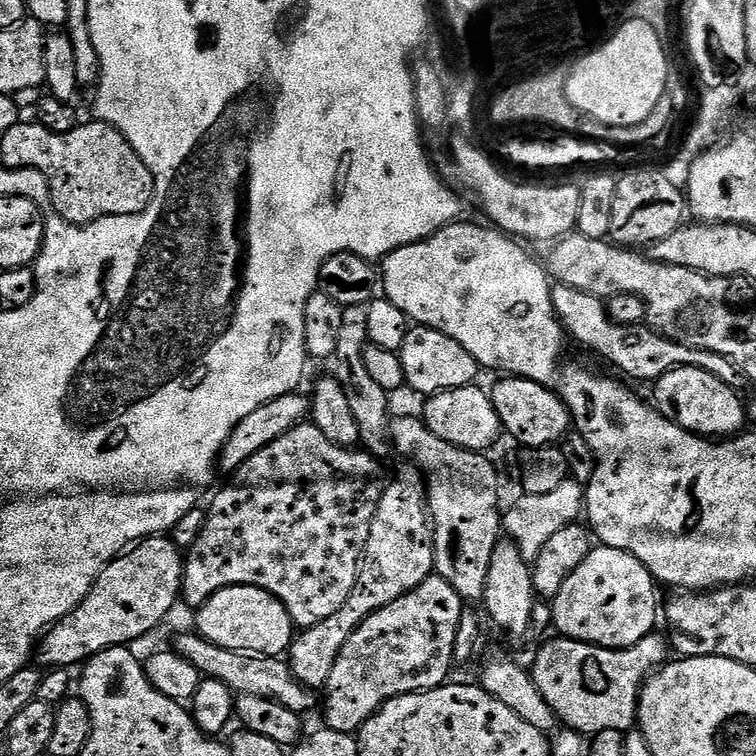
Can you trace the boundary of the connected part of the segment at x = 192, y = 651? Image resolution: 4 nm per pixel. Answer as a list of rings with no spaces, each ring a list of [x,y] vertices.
[[[189,630],[177,644],[174,644],[174,648],[182,658],[186,658],[190,662],[194,662],[194,666],[198,666],[201,677],[224,683],[236,696],[270,698],[274,702],[278,702],[278,706],[286,706],[286,710],[294,710],[301,714],[307,714],[315,704],[317,707],[317,693],[311,688],[304,687],[296,679],[287,659],[242,650],[226,650],[222,646],[214,646],[214,642],[210,642],[192,630]]]

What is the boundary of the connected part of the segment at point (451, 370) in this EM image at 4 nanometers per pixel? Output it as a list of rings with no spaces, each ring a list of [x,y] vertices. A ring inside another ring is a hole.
[[[409,327],[406,342],[402,342],[398,355],[402,362],[405,385],[409,389],[412,387],[420,398],[427,398],[446,390],[458,390],[475,385],[476,375],[481,375],[482,372],[474,354],[470,354],[466,346],[458,346],[454,338],[433,328]]]

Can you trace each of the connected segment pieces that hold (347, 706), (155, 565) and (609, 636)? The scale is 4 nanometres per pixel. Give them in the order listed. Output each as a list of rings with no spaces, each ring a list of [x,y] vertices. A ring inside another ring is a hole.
[[[435,574],[428,576],[410,594],[402,594],[390,606],[382,606],[367,616],[362,624],[346,638],[346,644],[334,662],[334,670],[330,670],[330,678],[326,678],[322,689],[322,708],[324,704],[323,723],[330,730],[359,733],[364,721],[374,715],[390,698],[410,694],[411,692],[428,692],[431,688],[439,688],[449,679],[454,671],[452,655],[454,654],[454,637],[458,634],[458,622],[466,611],[465,601],[459,599],[442,577]]]
[[[148,536],[120,553],[115,560],[110,561],[98,574],[90,594],[66,618],[53,624],[43,636],[39,637],[34,653],[34,660],[41,669],[54,668],[75,669],[83,665],[94,654],[107,648],[122,648],[135,645],[135,640],[143,638],[147,632],[152,632],[170,610],[180,600],[181,576],[184,573],[184,561],[181,549],[166,536]]]
[[[596,546],[550,600],[552,624],[565,640],[596,644],[600,648],[632,648],[657,627],[656,591],[656,581],[634,554]]]

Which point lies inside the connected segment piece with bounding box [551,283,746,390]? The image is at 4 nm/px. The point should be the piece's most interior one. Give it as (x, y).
(642, 354)

